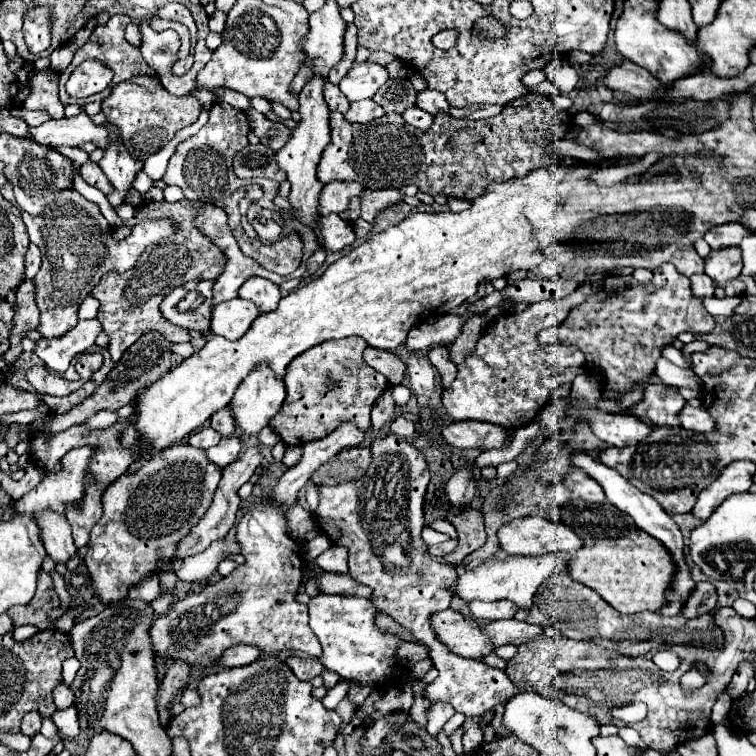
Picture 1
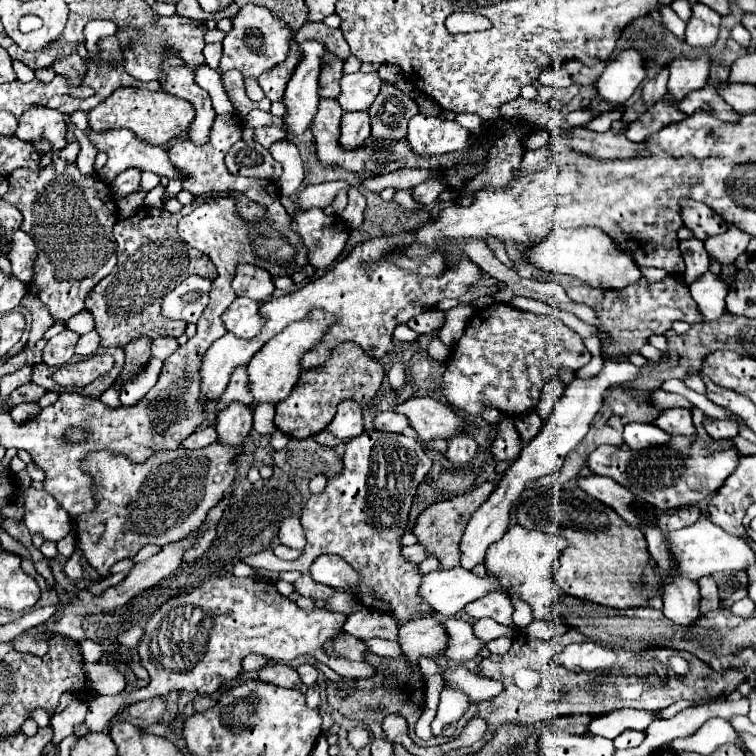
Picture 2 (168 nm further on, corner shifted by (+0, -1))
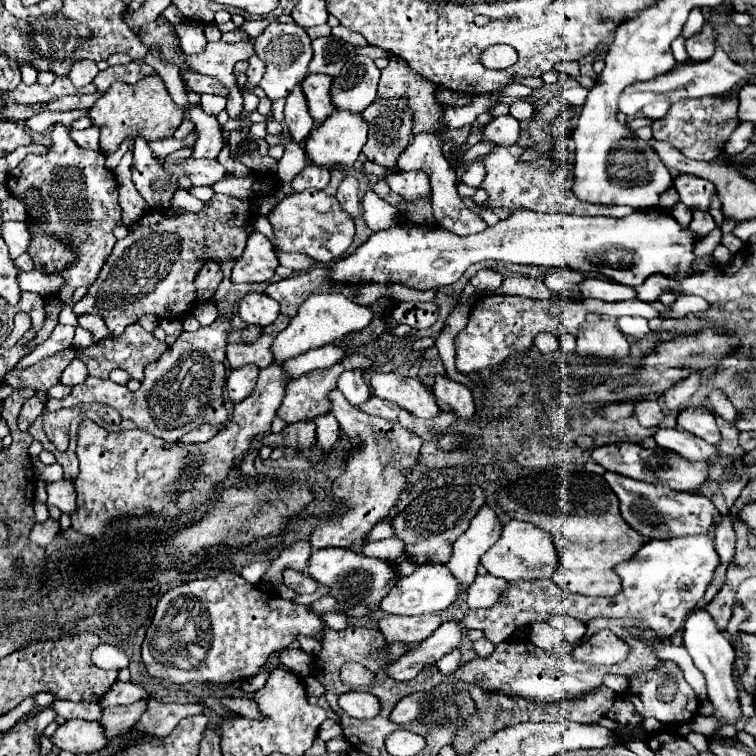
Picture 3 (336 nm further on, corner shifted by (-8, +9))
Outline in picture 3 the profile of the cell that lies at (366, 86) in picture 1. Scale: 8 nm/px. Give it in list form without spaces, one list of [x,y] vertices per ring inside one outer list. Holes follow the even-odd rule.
[[[354,56],[332,82],[332,102],[338,110],[362,112],[376,98],[380,70],[368,56]]]

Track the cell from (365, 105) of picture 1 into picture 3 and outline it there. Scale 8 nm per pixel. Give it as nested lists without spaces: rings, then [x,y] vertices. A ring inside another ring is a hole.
[[[336,110],[306,140],[306,154],[318,166],[352,166],[366,144],[368,122],[362,114]]]

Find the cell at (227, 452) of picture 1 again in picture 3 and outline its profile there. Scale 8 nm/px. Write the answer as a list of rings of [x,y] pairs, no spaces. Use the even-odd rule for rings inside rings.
[[[244,366],[240,370],[230,370],[226,390],[228,390],[228,396],[232,398],[232,402],[242,402],[244,398],[248,398],[254,392],[256,378],[258,378],[256,366]]]

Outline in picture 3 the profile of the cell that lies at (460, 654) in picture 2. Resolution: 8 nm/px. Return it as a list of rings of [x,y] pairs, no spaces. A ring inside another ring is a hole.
[[[448,620],[428,640],[420,642],[418,646],[412,646],[412,650],[404,654],[398,662],[388,664],[386,670],[394,680],[412,680],[424,666],[434,664],[444,654],[458,648],[462,638],[464,638],[462,624],[458,620]]]

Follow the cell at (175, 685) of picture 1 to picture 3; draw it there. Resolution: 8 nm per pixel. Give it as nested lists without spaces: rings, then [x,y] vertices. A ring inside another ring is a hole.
[[[142,698],[134,704],[128,706],[112,706],[102,710],[102,726],[108,732],[108,738],[112,740],[114,736],[126,732],[140,720],[140,716],[148,710],[148,700]]]

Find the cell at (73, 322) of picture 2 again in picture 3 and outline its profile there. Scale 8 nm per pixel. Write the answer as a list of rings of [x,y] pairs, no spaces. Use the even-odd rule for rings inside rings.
[[[82,314],[82,316],[78,316],[78,324],[94,334],[94,342],[108,338],[108,328],[104,328],[104,320],[100,320],[100,316]]]

